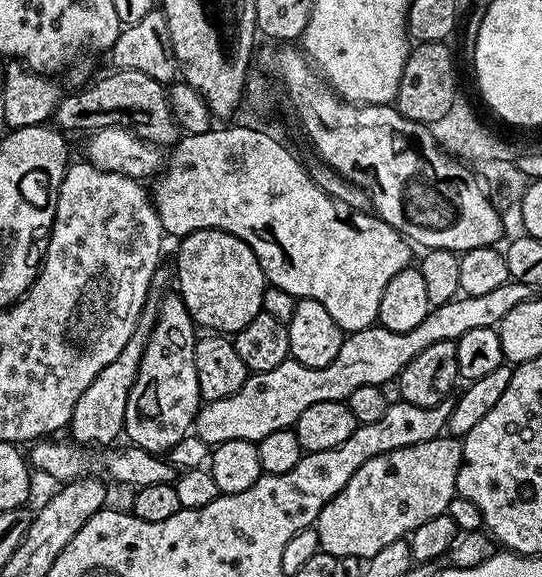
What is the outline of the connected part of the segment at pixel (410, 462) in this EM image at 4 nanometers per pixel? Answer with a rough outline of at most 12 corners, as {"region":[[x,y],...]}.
{"region":[[462,442],[367,459],[316,517],[322,550],[368,561],[446,512]]}

